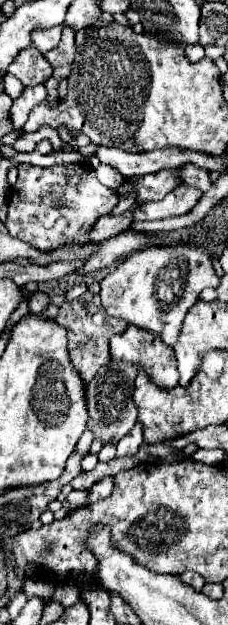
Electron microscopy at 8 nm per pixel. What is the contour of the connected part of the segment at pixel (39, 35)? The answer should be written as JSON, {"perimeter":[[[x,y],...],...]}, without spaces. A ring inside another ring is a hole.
{"perimeter":[[[53,26],[53,28],[47,28],[47,30],[35,30],[33,32],[33,44],[45,54],[45,52],[59,46],[61,32],[63,32],[63,26]]]}

